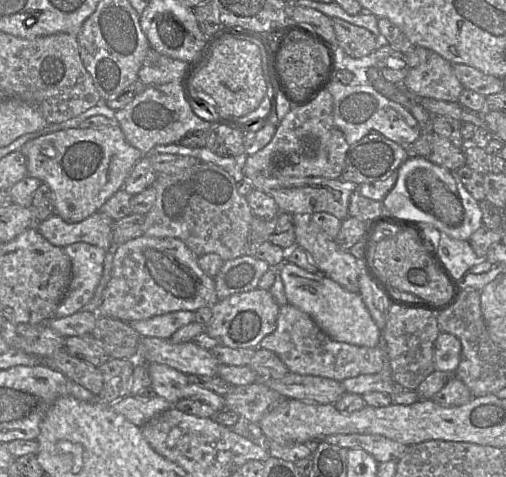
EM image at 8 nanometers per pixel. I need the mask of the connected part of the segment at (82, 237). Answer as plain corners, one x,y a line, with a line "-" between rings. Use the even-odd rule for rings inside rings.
96,212
78,223
67,223
57,214
53,214
34,227
54,246
65,248
73,243
83,242
108,252
114,246
114,222
102,212

